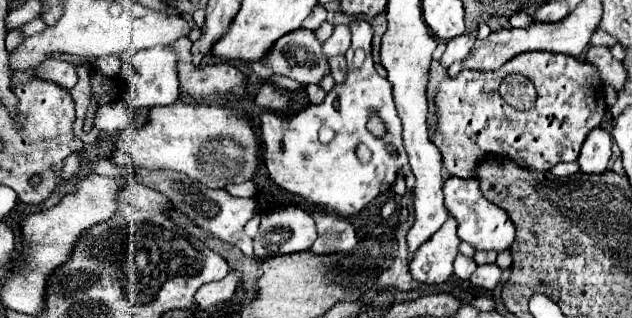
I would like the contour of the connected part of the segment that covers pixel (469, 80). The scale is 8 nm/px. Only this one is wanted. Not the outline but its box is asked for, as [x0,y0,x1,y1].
[430,50,606,178]

